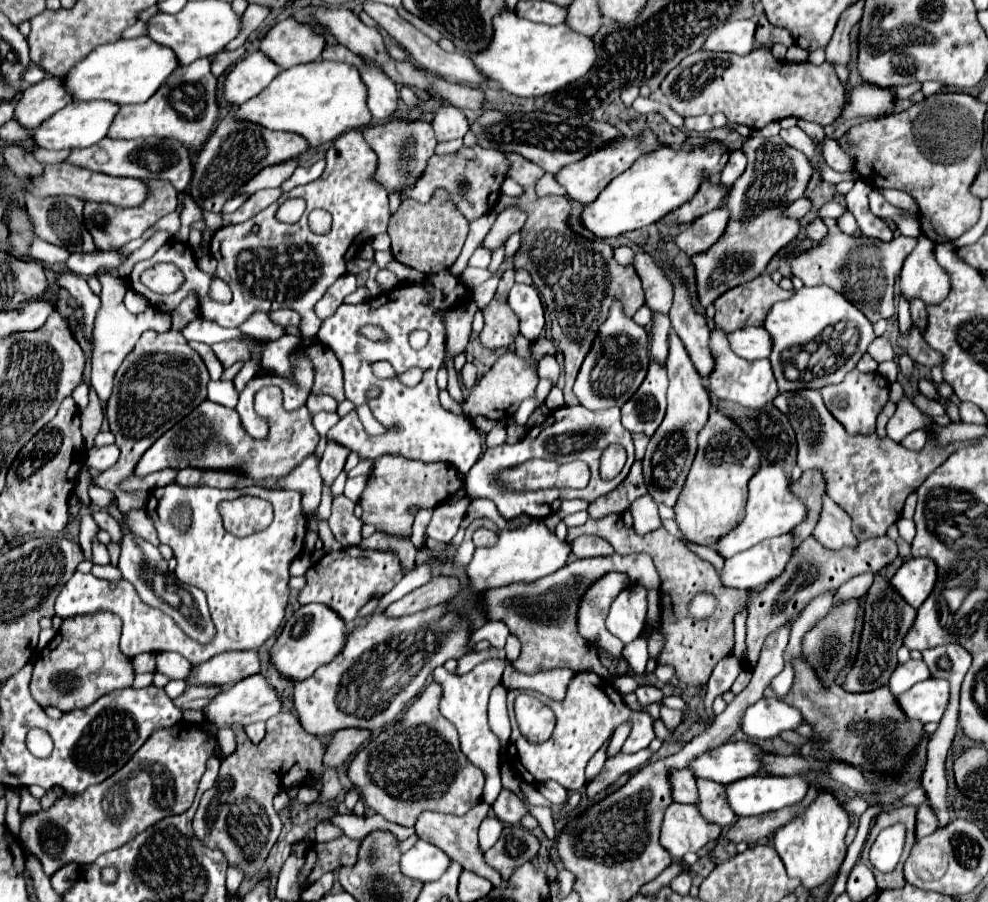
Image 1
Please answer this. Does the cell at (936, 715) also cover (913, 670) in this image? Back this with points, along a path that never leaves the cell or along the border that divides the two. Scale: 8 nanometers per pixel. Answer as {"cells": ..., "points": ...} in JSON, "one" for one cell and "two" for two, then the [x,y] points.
{"cells":"two","points":[[895,696],[906,693],[914,685],[931,678]]}

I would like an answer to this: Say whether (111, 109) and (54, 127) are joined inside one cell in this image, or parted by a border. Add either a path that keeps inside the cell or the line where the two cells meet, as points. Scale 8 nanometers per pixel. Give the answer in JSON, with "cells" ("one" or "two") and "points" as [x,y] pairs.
{"cells":"one","points":[[75,120]]}

